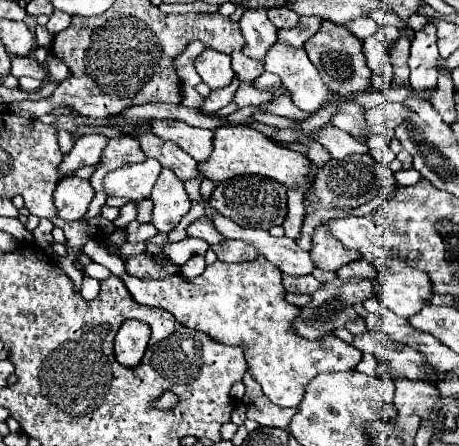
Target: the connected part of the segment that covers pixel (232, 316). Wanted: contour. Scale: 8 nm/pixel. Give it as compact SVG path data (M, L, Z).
M88 239L82 245L82 251L96 263L108 267L116 277L124 281L134 301L150 307L160 307L170 311L182 325L198 329L212 339L226 345L242 345L248 371L260 383L266 397L280 407L296 407L304 397L306 385L318 373L334 373L354 369L362 353L356 347L350 347L336 335L324 337L324 341L308 341L292 331L294 315L298 307L282 299L282 271L274 267L266 257L258 257L248 263L224 263L216 261L208 265L204 275L186 279L184 275L174 275L172 279L138 279L126 275L124 263L120 257L110 255L106 247L98 241Z

